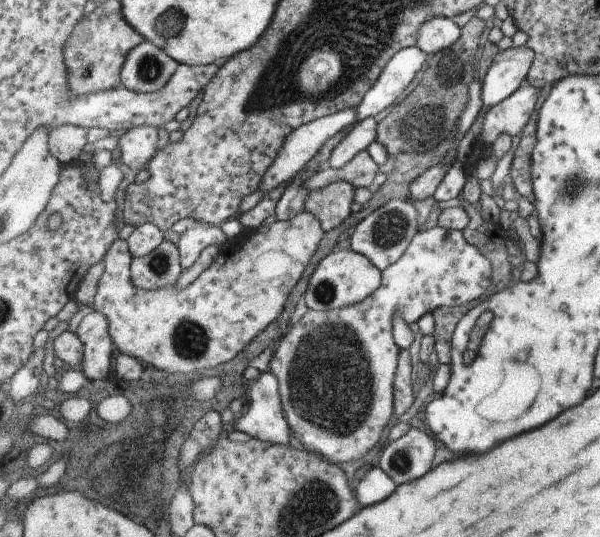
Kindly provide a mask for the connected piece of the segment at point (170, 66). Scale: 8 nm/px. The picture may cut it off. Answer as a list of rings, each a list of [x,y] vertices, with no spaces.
[[[141,43],[123,63],[122,86],[137,93],[157,93],[167,87],[180,64],[155,43]]]

